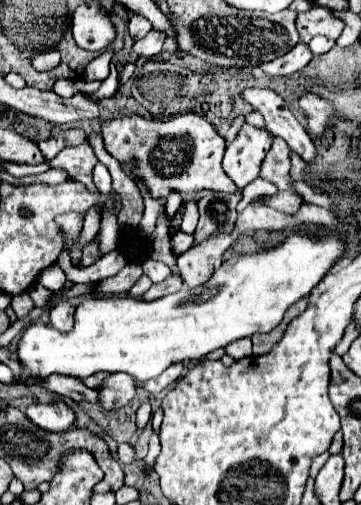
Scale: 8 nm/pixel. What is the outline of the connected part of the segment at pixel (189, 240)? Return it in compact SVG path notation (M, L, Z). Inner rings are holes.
M179 231L173 238L173 248L174 252L176 253L176 257L180 254L186 252L192 245L193 245L194 237L193 235L189 235Z

